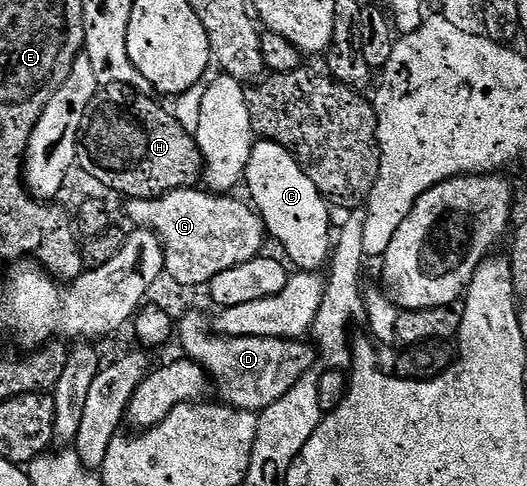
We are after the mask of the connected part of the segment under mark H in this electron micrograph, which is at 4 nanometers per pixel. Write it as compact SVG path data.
M121 83L101 86L90 101L80 127L80 142L76 144L76 162L96 183L130 199L160 199L172 191L187 191L201 182L204 158L196 144L196 136L152 100L151 94L135 91Z

